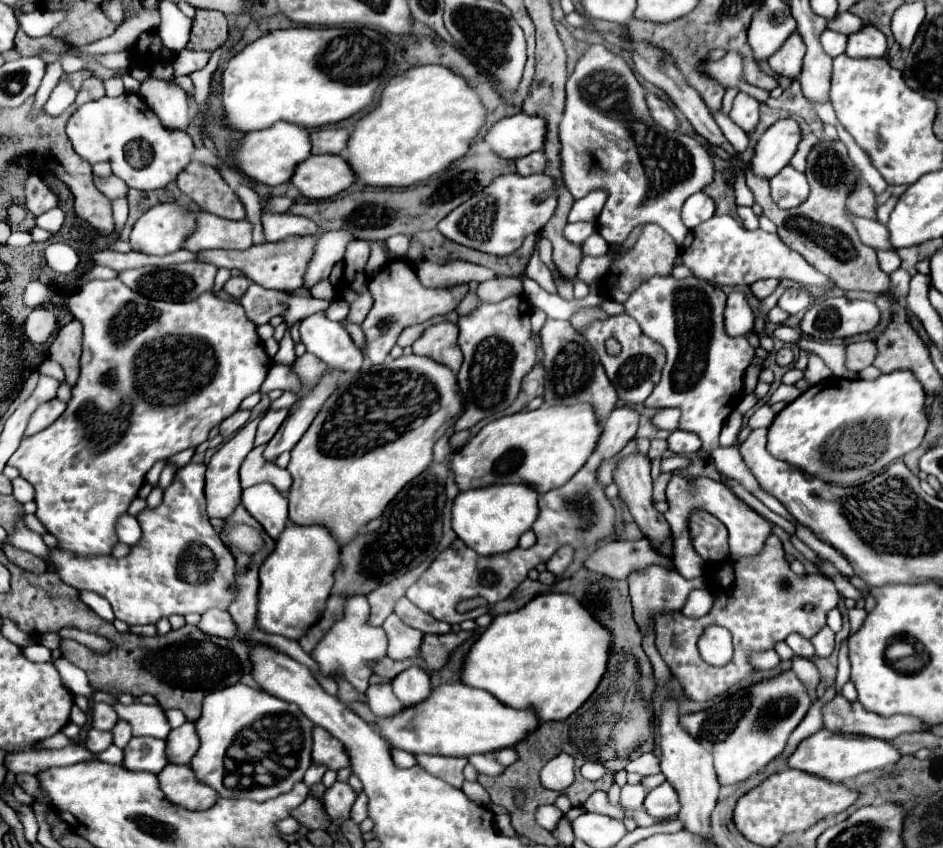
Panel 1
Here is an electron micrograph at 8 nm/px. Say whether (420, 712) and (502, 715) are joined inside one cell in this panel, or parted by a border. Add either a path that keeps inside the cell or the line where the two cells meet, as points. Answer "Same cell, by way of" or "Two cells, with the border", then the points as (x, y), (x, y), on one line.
Same cell, by way of (459, 717)

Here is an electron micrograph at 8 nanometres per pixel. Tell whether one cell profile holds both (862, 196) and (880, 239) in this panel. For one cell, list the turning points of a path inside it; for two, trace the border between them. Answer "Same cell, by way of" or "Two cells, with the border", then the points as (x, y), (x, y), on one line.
Two cells, with the border (849, 214), (853, 214), (857, 217), (862, 217), (865, 219), (872, 219), (873, 221), (878, 221)

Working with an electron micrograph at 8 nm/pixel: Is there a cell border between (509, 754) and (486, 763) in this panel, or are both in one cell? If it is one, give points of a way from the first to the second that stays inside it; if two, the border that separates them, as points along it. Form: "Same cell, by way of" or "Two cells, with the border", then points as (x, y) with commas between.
Two cells, with the border (492, 752), (493, 757), (495, 757), (495, 761), (497, 761), (497, 763), (500, 763), (501, 765), (503, 765), (503, 767), (506, 768)

